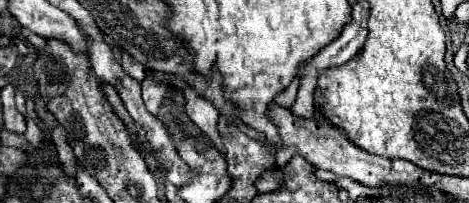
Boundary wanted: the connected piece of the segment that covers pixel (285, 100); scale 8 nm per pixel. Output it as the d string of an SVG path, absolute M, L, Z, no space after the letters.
M296 77L296 79L290 83L288 91L282 91L282 93L276 95L276 103L278 103L280 107L292 107L292 103L294 103L294 99L296 99L296 93L298 93L298 81L300 81L300 77Z

